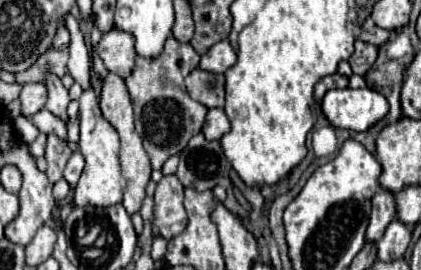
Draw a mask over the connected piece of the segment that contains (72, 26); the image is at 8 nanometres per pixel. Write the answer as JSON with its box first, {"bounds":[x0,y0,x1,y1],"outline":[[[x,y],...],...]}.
{"bounds":[66,16,92,90],"outline":[[[66,16],[66,28],[72,36],[70,42],[70,58],[68,58],[68,72],[72,74],[72,78],[82,86],[82,90],[90,90],[90,70],[92,70],[92,58],[90,52],[86,48],[80,24],[76,16]]]}

